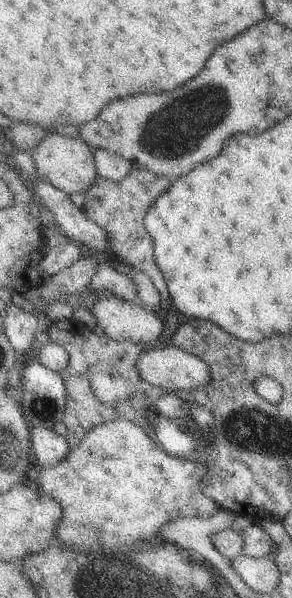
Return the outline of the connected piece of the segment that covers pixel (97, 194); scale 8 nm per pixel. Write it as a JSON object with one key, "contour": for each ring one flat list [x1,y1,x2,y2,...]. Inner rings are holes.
{"contour":[[134,168,132,174,123,182,98,178,94,188,85,194,86,202,83,208,90,220,100,224,108,232,112,244,108,253,115,259,132,264,143,271,155,283,164,306,170,306,174,300,166,275,156,260,156,240,148,230,147,214,174,186,175,182,169,177]]}

